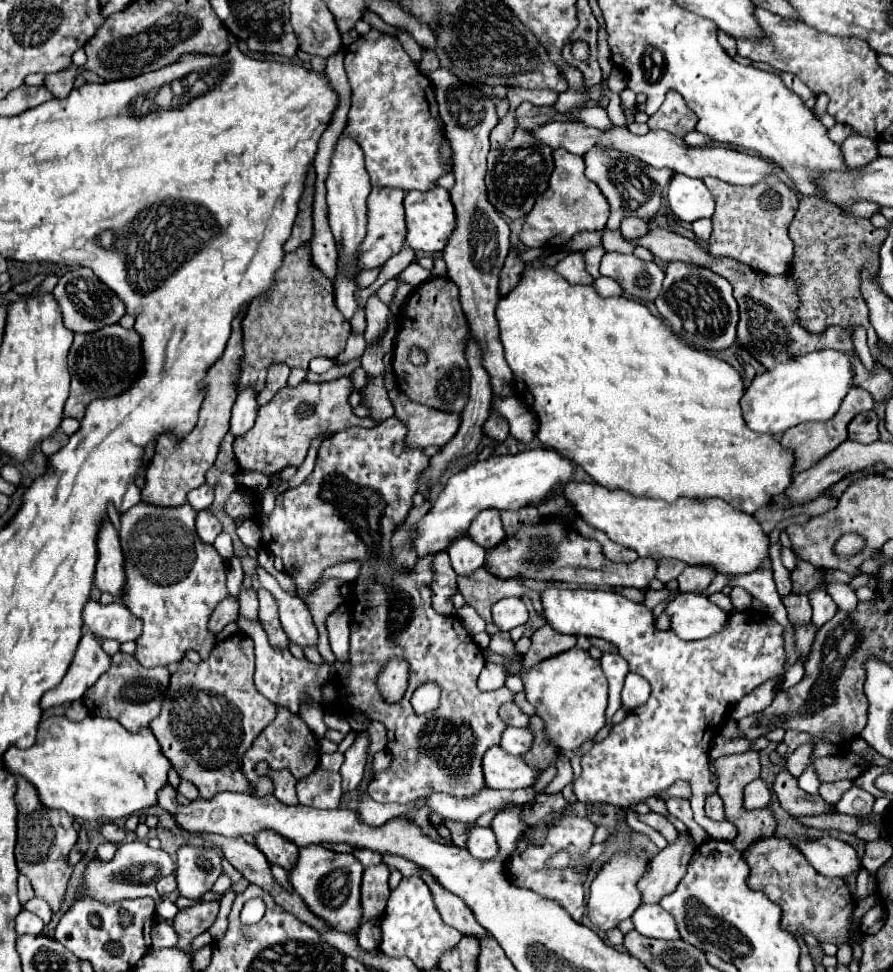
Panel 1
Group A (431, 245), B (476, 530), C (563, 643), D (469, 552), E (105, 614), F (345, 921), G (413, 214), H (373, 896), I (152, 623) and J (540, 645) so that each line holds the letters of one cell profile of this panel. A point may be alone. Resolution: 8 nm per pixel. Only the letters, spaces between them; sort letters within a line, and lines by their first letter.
A G
B
C J
D
E
F
H
I

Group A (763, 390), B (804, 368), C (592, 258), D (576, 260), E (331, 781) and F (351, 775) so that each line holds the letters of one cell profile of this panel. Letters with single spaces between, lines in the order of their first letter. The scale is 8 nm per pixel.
A B
C
D
E
F

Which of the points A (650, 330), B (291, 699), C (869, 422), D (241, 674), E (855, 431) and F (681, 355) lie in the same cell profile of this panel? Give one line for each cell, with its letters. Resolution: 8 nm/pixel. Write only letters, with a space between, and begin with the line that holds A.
A F
B
C E
D

